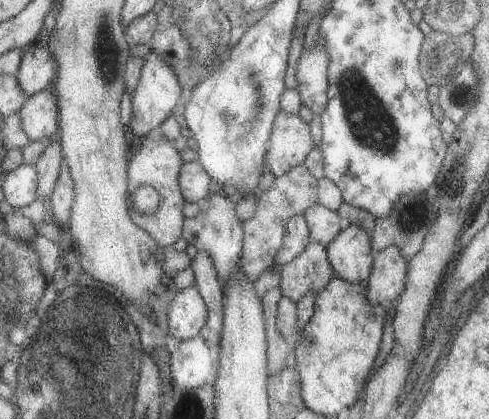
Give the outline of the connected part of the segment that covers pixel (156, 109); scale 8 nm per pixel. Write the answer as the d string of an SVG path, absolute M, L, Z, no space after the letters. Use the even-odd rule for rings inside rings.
M150 50L142 58L142 72L130 98L132 98L132 120L128 126L128 138L138 136L142 140L144 136L152 136L158 130L158 126L178 108L178 102L182 98L182 88L176 74L172 72L172 66L160 60L160 56Z

